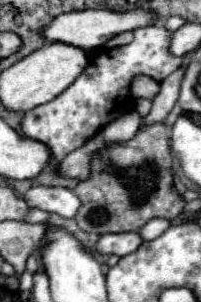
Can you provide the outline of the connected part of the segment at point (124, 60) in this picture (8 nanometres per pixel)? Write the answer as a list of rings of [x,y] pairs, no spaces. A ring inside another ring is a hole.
[[[162,24],[136,28],[134,40],[130,44],[106,50],[96,56],[92,60],[92,68],[86,68],[76,78],[76,82],[70,84],[60,96],[56,96],[48,104],[42,104],[40,108],[34,108],[30,112],[32,122],[26,122],[24,116],[24,136],[48,144],[48,148],[52,150],[52,164],[58,164],[66,154],[86,142],[84,136],[100,132],[108,122],[112,122],[130,108],[130,82],[134,76],[146,74],[160,84],[182,66],[182,58],[176,58],[168,52],[170,36],[172,32],[168,32]]]

